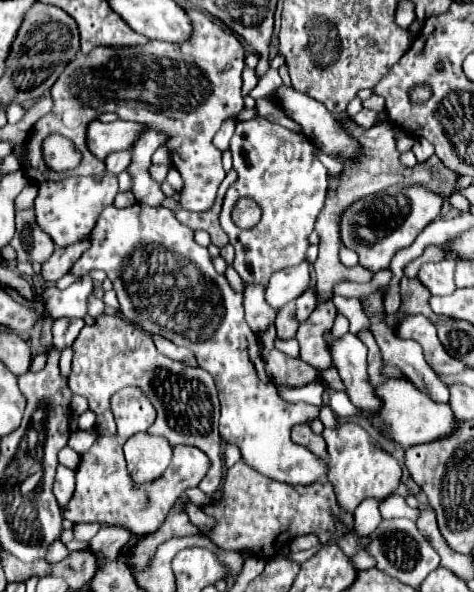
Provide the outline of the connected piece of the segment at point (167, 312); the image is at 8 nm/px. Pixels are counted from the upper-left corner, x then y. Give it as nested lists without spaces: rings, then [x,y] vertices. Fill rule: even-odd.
[[[135,203],[127,209],[117,209],[111,205],[101,213],[97,229],[93,229],[89,241],[91,247],[73,265],[71,273],[87,275],[87,269],[103,269],[113,281],[113,289],[119,299],[119,311],[123,313],[123,317],[127,317],[131,323],[137,323],[143,331],[151,335],[165,337],[175,345],[187,345],[195,351],[199,367],[213,375],[219,391],[221,437],[227,443],[239,445],[245,463],[263,473],[265,477],[289,485],[311,485],[325,479],[327,465],[321,459],[317,459],[317,455],[313,455],[307,447],[291,441],[291,429],[297,423],[307,423],[309,417],[319,415],[319,407],[309,403],[287,403],[279,397],[273,381],[265,373],[259,337],[249,329],[245,321],[243,295],[235,293],[229,287],[225,275],[219,275],[215,271],[207,247],[201,247],[193,241],[193,231],[181,225],[175,219],[175,213],[165,207],[149,207],[143,203]],[[249,339],[255,339],[255,363],[251,361]]]

